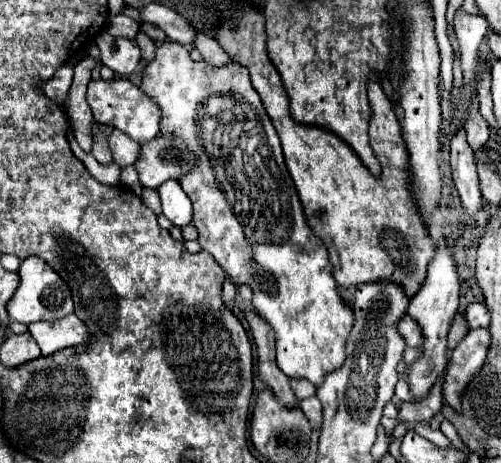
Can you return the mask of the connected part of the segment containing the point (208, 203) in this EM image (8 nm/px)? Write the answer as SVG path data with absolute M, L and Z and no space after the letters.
M165 41L157 49L153 63L149 63L143 69L141 91L149 99L153 99L157 103L159 111L161 111L161 137L173 139L173 141L181 141L181 143L187 145L187 149L191 153L195 153L197 161L191 161L191 171L187 171L185 175L181 175L179 183L181 183L183 191L187 193L187 197L193 201L193 225L199 231L197 241L199 241L201 249L213 255L213 259L223 267L223 271L227 273L227 277L235 285L249 285L253 289L253 307L255 307L255 313L273 327L275 337L277 337L275 345L277 345L277 363L279 363L279 369L285 375L289 375L289 377L305 377L313 385L319 385L329 371L341 367L341 361L345 361L345 339L349 335L349 327L353 325L353 311L351 311L351 305L345 303L343 297L339 295L339 291L337 291L337 283L335 283L333 273L331 273L333 265L329 261L325 243L307 225L307 217L305 217L301 199L299 199L297 189L293 185L293 179L291 179L291 175L289 175L289 171L285 167L285 159L283 159L283 153L281 153L279 137L275 133L275 127L271 125L271 119L269 119L269 115L267 115L267 111L265 111L259 95L257 95L257 91L253 89L253 85L249 81L249 71L241 63L227 63L223 67L213 67L213 65L209 65L205 61L197 61L195 63L195 61L191 61L187 47L183 47L183 45L175 43L175 41Z

